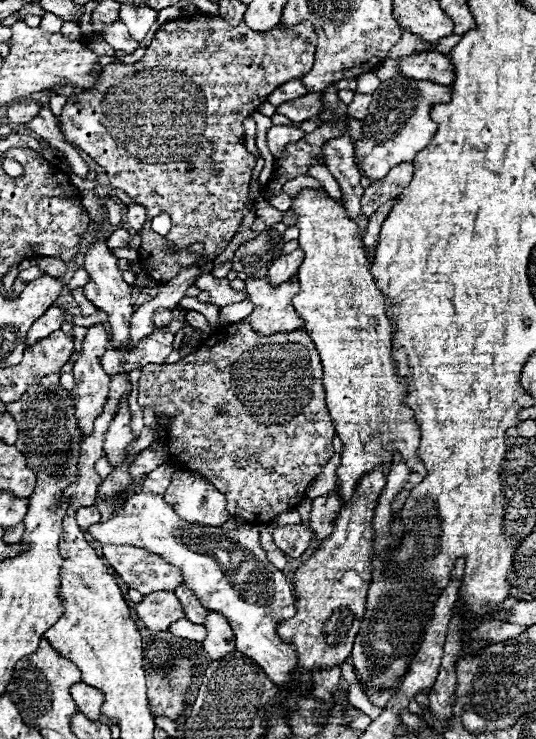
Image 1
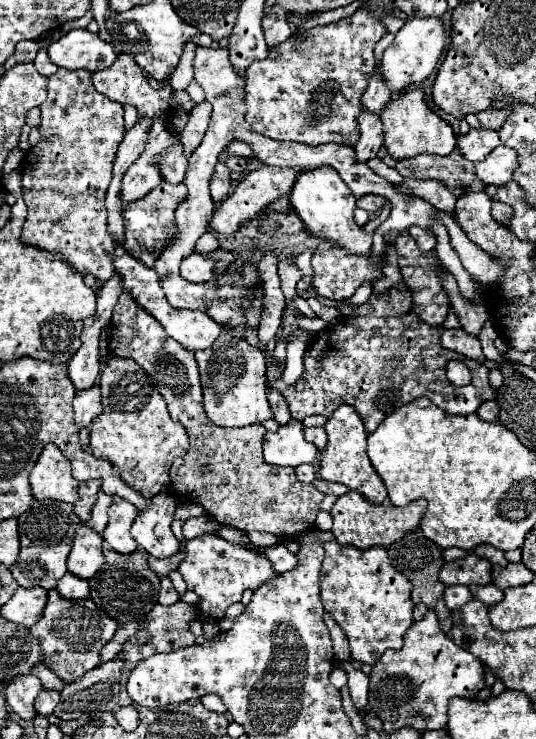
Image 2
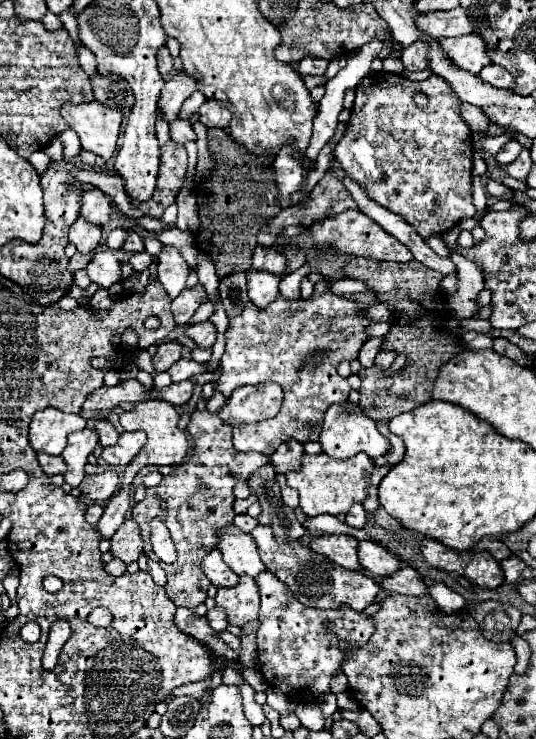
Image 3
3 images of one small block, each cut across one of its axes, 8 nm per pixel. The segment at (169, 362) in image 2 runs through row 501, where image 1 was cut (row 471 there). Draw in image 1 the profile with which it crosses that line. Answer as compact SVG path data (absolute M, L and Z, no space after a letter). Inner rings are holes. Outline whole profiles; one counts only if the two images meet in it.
M236 322L226 326L226 332L210 334L194 354L188 354L180 358L176 364L146 364L146 368L140 370L138 380L138 404L142 410L152 408L156 416L166 418L168 424L168 450L170 450L170 464L174 464L178 470L190 470L202 474L208 482L212 482L224 496L226 496L226 508L232 516L242 518L248 524L262 526L274 520L280 512L296 508L298 502L304 498L306 488L310 482L322 472L324 464L334 456L332 438L334 438L334 422L328 414L326 402L324 402L324 386L322 386L322 364L318 358L318 350L314 348L314 342L306 334L306 330L294 330L286 334L276 336L258 336L250 330L248 322Z

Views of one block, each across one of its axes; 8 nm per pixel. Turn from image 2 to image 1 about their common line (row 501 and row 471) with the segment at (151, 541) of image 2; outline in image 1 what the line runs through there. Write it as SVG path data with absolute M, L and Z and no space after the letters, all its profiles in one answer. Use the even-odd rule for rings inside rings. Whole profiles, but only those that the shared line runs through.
M172 464L158 466L154 472L148 474L142 490L136 492L134 496L130 496L128 500L124 500L124 506L118 510L116 516L108 518L106 522L92 524L88 528L88 534L102 544L130 544L130 546L146 548L148 552L162 556L168 564L180 568L186 586L190 590L194 590L200 604L212 612L218 612L228 618L228 622L236 634L236 650L240 650L242 654L250 656L256 664L260 664L262 670L268 674L268 678L276 686L288 684L292 680L290 674L294 672L294 666L296 666L296 654L294 654L292 644L286 644L278 638L276 626L278 626L278 622L292 618L296 612L292 584L286 580L282 570L274 568L274 564L270 564L270 560L266 558L266 552L258 544L258 528L256 526L244 524L238 530L224 530L224 528L204 528L204 526L188 524L188 522L180 520L176 516L174 508L164 502L164 492L166 492L174 472L176 472L176 466L172 466Z

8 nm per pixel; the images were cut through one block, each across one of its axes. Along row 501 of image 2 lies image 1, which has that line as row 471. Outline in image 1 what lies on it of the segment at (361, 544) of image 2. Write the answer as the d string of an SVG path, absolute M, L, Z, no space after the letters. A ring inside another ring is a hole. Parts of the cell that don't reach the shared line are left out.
M304 188L298 192L298 196L292 198L290 210L296 214L294 226L300 230L298 244L304 250L304 262L300 264L300 270L298 270L300 292L294 296L292 302L296 312L302 316L304 328L310 334L312 342L316 344L316 350L320 352L320 360L324 368L322 384L326 390L326 404L328 404L330 416L334 418L336 436L344 442L342 462L336 470L340 496L344 502L348 502L358 478L362 478L372 468L384 464L388 470L392 464L394 450L402 452L402 458L412 468L412 472L418 472L418 482L420 482L426 476L426 468L424 464L420 464L420 458L416 456L416 450L420 444L418 422L412 420L414 412L404 404L408 382L396 374L396 364L392 360L394 324L386 314L388 302L370 274L370 262L364 254L364 244L362 244L364 230L358 226L356 220L348 216L344 198L334 200L326 192L318 192L312 188Z

